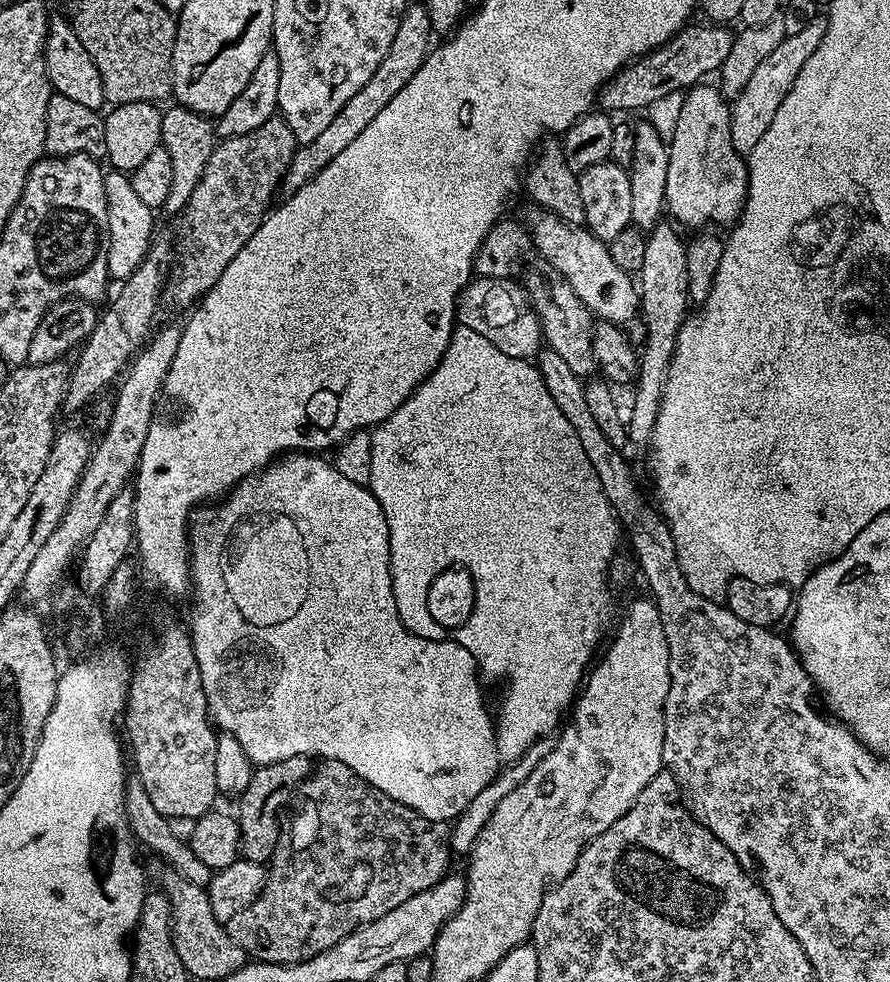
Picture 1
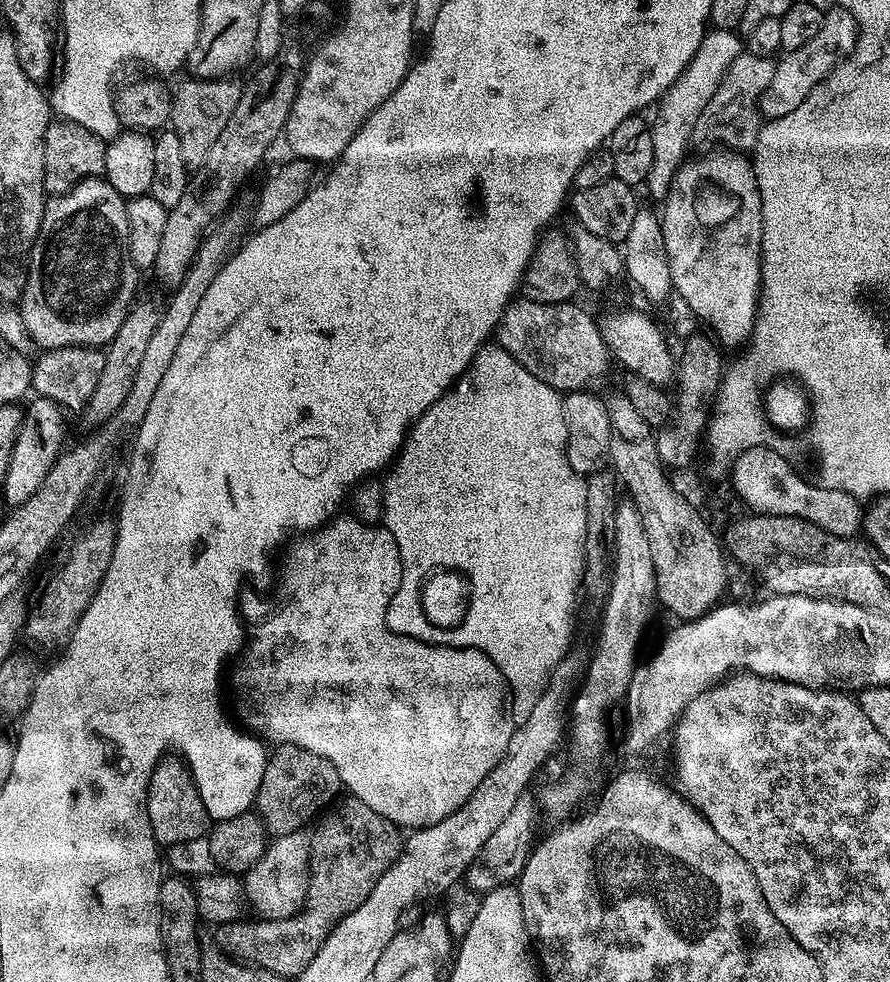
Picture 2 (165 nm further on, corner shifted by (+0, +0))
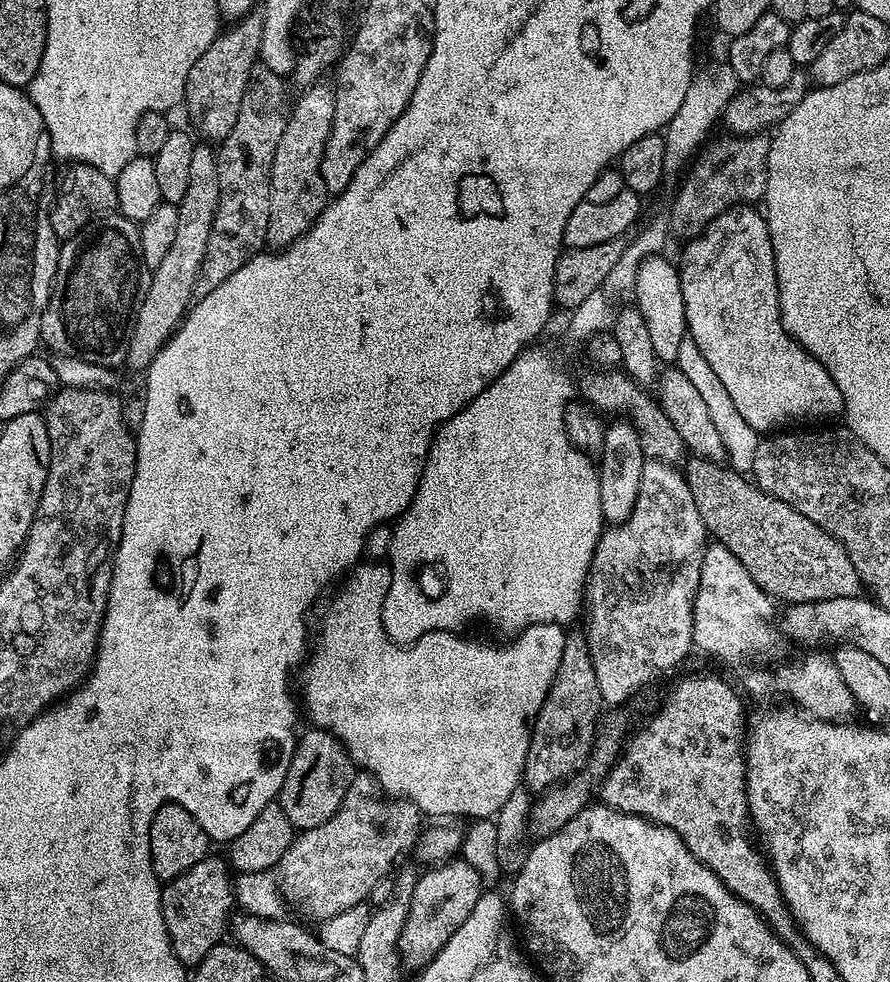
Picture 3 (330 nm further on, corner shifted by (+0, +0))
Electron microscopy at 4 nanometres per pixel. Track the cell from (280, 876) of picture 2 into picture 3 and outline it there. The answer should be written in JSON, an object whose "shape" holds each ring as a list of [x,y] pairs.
{"shape":[[[357,771],[346,790],[344,805],[330,819],[322,822],[322,826],[303,829],[281,858],[278,879],[283,899],[317,922],[328,921],[365,903],[369,899],[367,896],[379,886],[380,879],[397,867],[396,859],[403,852],[411,853],[415,849],[422,831],[420,820],[422,821],[422,813],[418,806],[414,806],[414,802],[389,798],[381,793],[379,784],[369,772]]]}

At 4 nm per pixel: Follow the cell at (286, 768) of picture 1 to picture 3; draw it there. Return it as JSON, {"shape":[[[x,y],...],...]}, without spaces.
{"shape":[[[312,726],[309,729],[309,732],[299,733],[294,758],[290,758],[290,770],[286,770],[286,778],[282,782],[278,797],[278,803],[296,830],[322,826],[322,822],[330,819],[344,805],[346,790],[354,775],[352,758],[344,749],[343,742],[333,732],[327,732],[325,728]]]}

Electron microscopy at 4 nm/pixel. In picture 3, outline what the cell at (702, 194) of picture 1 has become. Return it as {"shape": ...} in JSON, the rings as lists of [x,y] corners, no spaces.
{"shape":[[[735,204],[733,208],[727,208],[722,214],[718,214],[708,223],[703,232],[691,237],[687,241],[688,244],[684,248],[684,253],[678,259],[678,271],[680,281],[682,282],[682,302],[686,306],[686,322],[688,323],[688,335],[694,338],[694,346],[698,346],[698,350],[702,350],[702,358],[706,358],[706,362],[710,362],[710,366],[714,369],[714,374],[718,374],[718,378],[722,382],[726,394],[730,394],[730,398],[734,402],[734,406],[741,408],[742,418],[746,418],[746,422],[758,434],[776,434],[781,430],[791,429],[793,426],[804,426],[809,420],[809,425],[824,426],[829,422],[836,422],[841,419],[844,411],[844,399],[842,398],[842,390],[838,390],[838,386],[834,386],[834,378],[830,378],[830,374],[826,370],[826,366],[822,366],[822,362],[818,362],[795,340],[790,333],[782,326],[780,321],[780,295],[778,294],[778,282],[776,281],[776,259],[774,258],[774,246],[770,238],[770,230],[768,229],[768,221],[763,215],[751,204]]]}

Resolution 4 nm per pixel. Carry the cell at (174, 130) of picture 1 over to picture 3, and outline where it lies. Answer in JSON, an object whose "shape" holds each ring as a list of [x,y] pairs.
{"shape":[[[253,10],[247,16],[229,23],[214,38],[210,50],[190,66],[190,78],[186,78],[183,107],[188,107],[188,116],[192,124],[201,132],[208,142],[219,142],[234,130],[234,122],[238,122],[238,110],[242,106],[242,98],[246,94],[246,86],[250,78],[252,65],[257,63],[259,43],[262,42],[261,13]]]}

